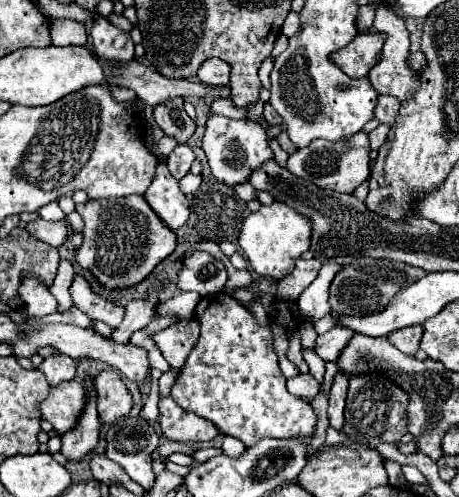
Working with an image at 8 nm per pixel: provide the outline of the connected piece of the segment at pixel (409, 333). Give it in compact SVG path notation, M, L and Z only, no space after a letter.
M411 326L411 328L399 328L397 332L391 332L387 340L399 348L401 352L415 354L419 350L419 342L423 336L423 326Z

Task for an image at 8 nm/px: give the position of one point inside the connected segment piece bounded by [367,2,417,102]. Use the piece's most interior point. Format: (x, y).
(392, 76)

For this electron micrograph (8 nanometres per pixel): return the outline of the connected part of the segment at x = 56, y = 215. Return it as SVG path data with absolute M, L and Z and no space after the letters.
M51 202L51 204L47 204L47 206L43 206L43 210L39 210L39 216L43 218L43 220L65 220L65 214L63 214L63 210L59 208L59 204L57 202Z

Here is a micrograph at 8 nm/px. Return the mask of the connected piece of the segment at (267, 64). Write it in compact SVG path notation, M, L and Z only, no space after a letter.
M269 56L269 58L266 58L261 65L259 69L259 79L261 80L261 83L263 87L266 89L270 89L271 83L270 83L270 74L274 66L274 58L272 56Z

